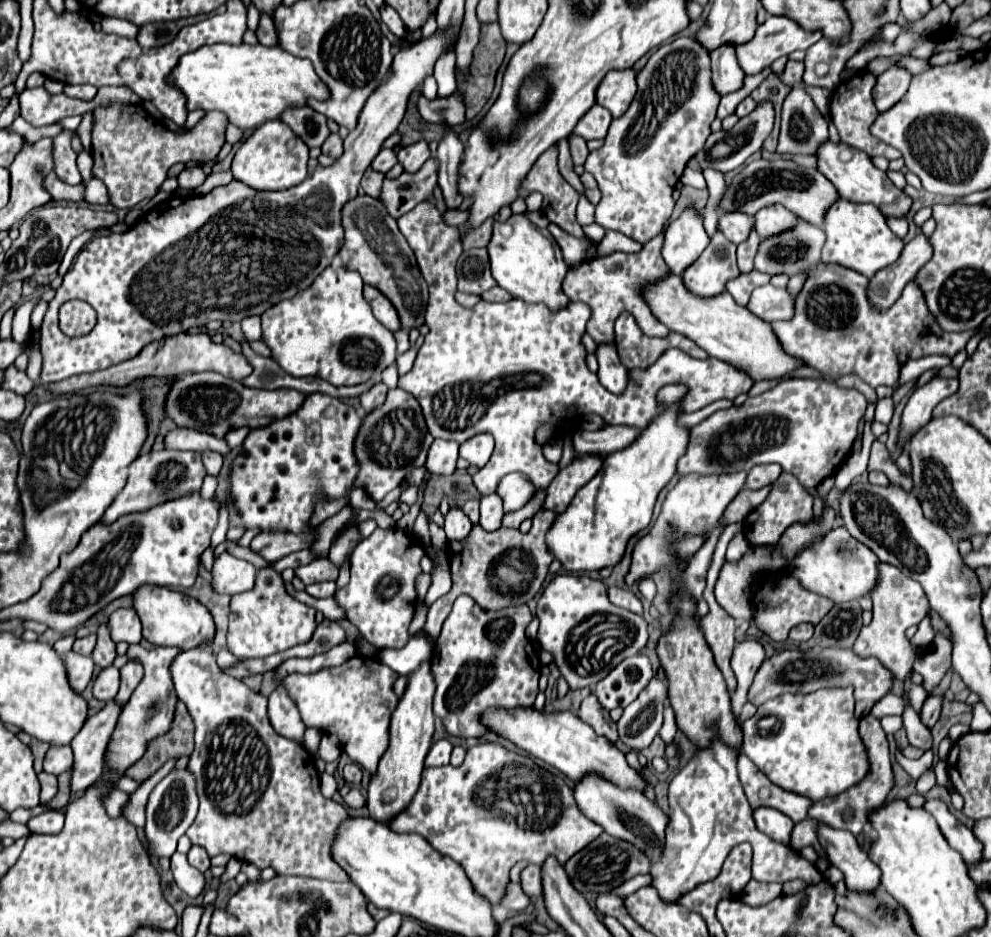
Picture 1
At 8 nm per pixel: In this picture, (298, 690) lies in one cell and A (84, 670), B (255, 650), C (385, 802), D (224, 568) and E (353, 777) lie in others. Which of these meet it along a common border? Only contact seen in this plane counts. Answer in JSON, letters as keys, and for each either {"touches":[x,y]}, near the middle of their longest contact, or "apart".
{"A":"apart","B":"apart","C":{"touches":[388,737]},"D":"apart","E":{"touches":[357,764]}}

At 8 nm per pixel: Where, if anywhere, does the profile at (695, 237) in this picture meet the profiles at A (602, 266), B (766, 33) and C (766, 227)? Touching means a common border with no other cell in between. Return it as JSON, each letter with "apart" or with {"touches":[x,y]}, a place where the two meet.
{"A":{"touches":[662,255]},"B":"apart","C":"apart"}

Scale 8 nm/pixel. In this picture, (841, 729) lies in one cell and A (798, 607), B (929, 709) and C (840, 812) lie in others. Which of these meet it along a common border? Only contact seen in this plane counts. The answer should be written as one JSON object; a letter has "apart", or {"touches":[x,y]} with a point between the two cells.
{"A":"apart","B":"apart","C":{"touches":[863,776]}}

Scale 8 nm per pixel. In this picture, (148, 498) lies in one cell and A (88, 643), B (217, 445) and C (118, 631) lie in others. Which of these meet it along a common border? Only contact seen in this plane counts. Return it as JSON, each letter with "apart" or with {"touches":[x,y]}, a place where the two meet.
{"A":"apart","B":{"touches":[182,450]},"C":"apart"}

